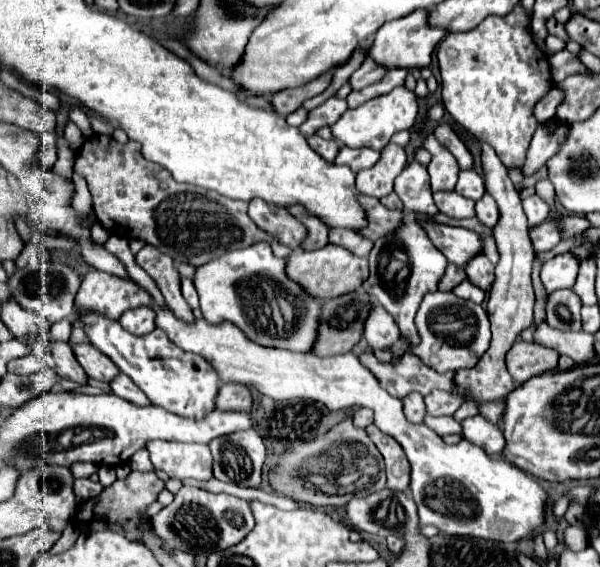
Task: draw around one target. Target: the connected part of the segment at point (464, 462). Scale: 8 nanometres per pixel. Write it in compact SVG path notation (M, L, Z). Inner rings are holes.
M151 305L151 309L157 313L157 327L161 327L181 349L205 357L221 381L247 385L275 401L317 401L329 411L355 407L373 409L373 425L391 435L403 447L411 463L411 495L419 507L421 527L435 525L439 531L449 535L469 535L503 543L531 537L543 527L547 495L531 475L503 459L489 457L481 451L481 447L469 443L467 439L447 445L427 425L407 421L401 399L391 397L355 353L317 357L287 349L271 349L249 341L241 329L227 321L221 325L209 325L205 319L185 323L177 319L169 307Z

